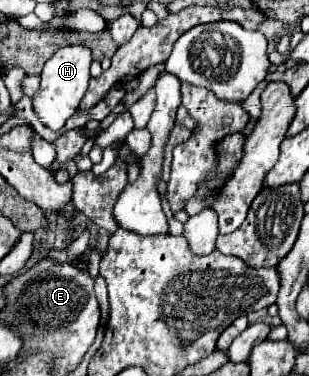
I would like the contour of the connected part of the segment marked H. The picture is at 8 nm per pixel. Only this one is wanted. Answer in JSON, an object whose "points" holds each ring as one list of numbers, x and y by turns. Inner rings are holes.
{"points":[[82,45,62,47,44,63,44,69,40,73,40,89,32,97,32,109,42,125,46,125,52,131,60,131,68,117,74,115,90,81,90,63,90,49]]}

